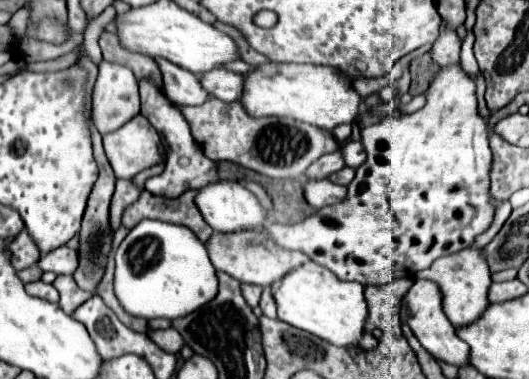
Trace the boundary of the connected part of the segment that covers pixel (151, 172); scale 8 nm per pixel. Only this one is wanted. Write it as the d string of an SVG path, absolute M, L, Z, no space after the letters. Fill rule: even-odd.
M159 164L157 166L153 166L147 170L144 170L143 172L140 172L137 174L132 180L134 184L137 184L139 188L144 188L144 184L146 180L152 176L158 175L162 173L164 169L165 164Z

